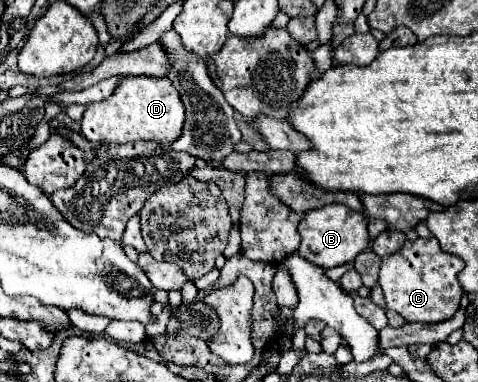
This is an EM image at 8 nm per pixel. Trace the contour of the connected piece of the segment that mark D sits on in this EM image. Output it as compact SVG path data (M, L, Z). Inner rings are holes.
M122 77L114 95L100 103L90 103L82 117L82 135L92 143L132 143L152 141L174 143L184 125L184 105L172 83L164 77Z

